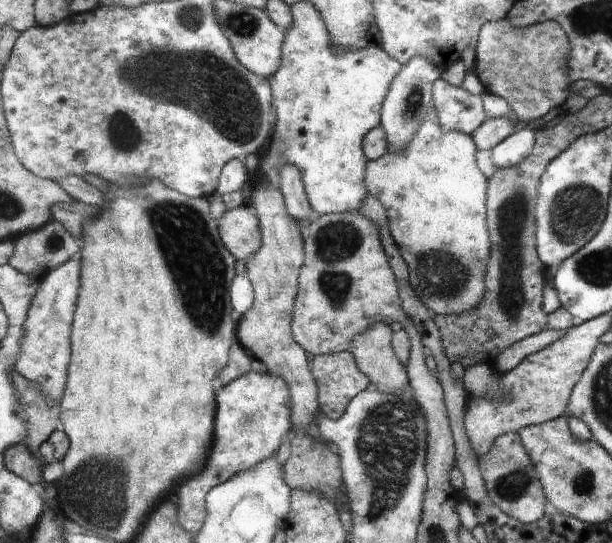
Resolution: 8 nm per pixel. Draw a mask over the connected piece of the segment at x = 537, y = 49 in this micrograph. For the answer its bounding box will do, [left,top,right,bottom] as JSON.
[474,20,571,121]

